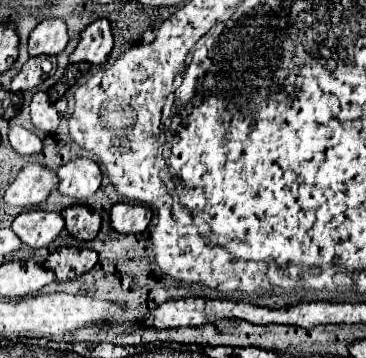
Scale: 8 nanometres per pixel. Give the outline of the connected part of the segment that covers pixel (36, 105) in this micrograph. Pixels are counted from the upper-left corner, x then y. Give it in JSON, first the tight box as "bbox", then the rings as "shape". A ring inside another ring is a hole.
{"bbox":[32,93,66,131],"shape":[[[36,93],[32,97],[32,123],[40,129],[40,131],[54,131],[66,111],[66,99],[58,99],[56,103],[50,103],[46,93]]]}

